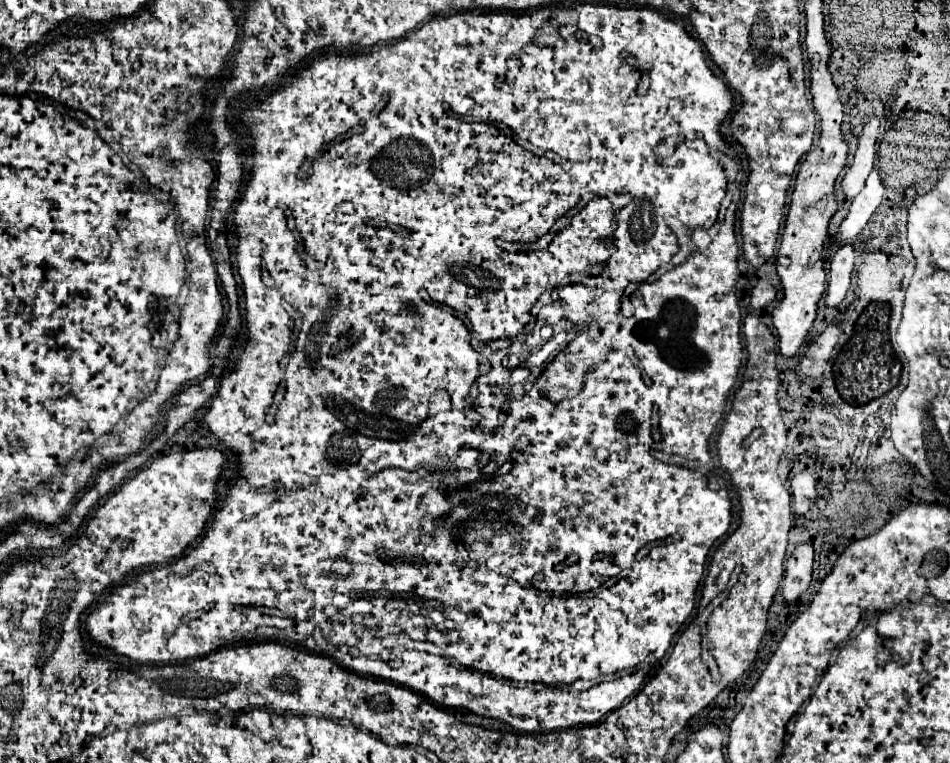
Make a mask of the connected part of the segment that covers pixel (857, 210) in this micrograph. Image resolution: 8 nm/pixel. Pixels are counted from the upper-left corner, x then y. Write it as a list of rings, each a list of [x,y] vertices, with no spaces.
[[[873,170],[865,182],[865,188],[853,198],[849,214],[841,222],[835,242],[843,244],[843,242],[849,242],[851,238],[859,236],[861,230],[865,228],[865,224],[869,222],[869,218],[873,216],[873,212],[877,210],[877,206],[883,202],[883,196],[885,196],[885,186],[883,186],[877,170]]]

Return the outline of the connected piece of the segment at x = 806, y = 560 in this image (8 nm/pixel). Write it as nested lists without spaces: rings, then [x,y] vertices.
[[[799,544],[795,552],[787,560],[785,576],[783,576],[783,600],[787,604],[797,602],[811,584],[813,574],[813,546]]]

